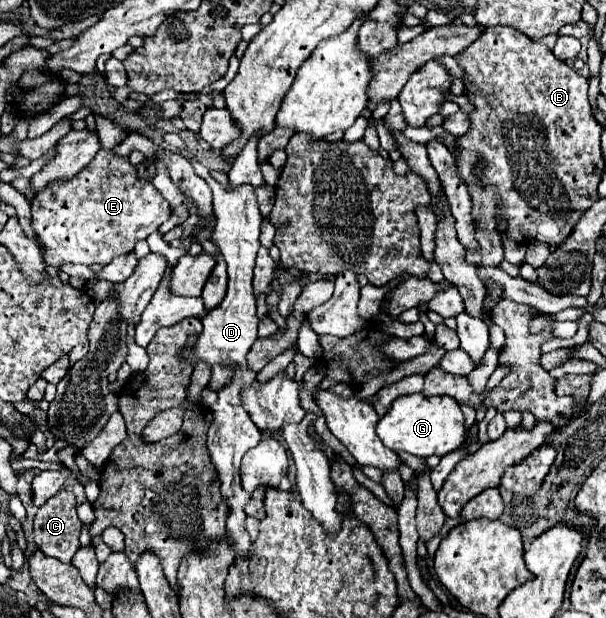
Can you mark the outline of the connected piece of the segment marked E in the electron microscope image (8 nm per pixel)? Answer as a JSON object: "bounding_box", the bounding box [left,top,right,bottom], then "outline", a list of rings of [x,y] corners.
{"bounding_box":[31,151,171,269],"outline":[[[99,151],[95,159],[75,175],[75,179],[67,183],[55,183],[51,191],[41,191],[35,195],[31,201],[31,215],[31,227],[37,241],[41,243],[43,263],[61,269],[65,263],[107,265],[113,257],[131,253],[137,241],[147,239],[161,223],[171,217],[171,209],[163,195],[149,181],[137,179],[137,167],[131,165],[127,157],[117,157],[111,151]]]}

